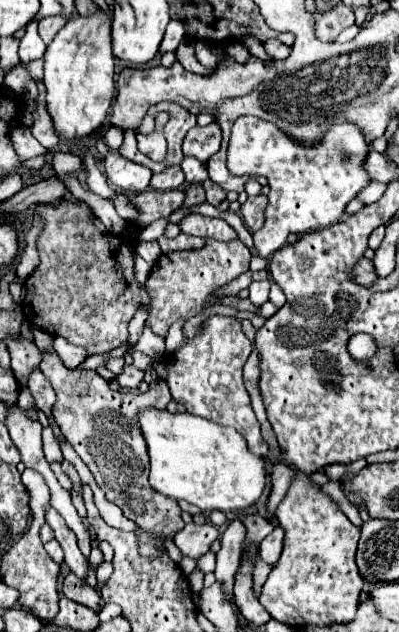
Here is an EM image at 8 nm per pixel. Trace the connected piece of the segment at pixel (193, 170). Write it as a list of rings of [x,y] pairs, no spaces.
[[[185,157],[181,161],[181,169],[185,171],[187,183],[203,183],[207,179],[207,167],[205,163],[193,159],[193,157]]]

